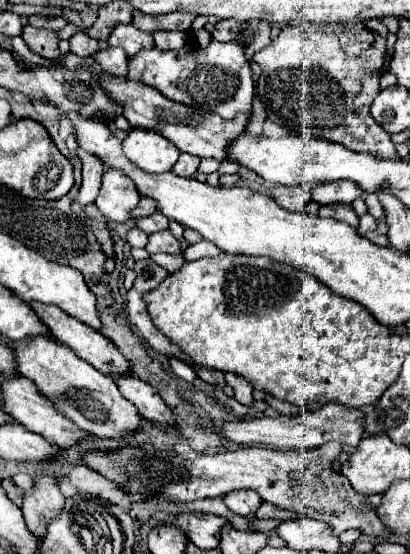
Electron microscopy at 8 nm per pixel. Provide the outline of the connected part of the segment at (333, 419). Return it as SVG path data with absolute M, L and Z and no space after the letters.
M326 403L324 409L314 413L302 413L296 417L260 417L260 419L242 419L222 427L224 437L232 439L234 443L244 445L264 445L276 449L316 449L326 445L328 441L336 441L342 445L358 445L364 435L364 413L360 409L344 407L340 403Z

